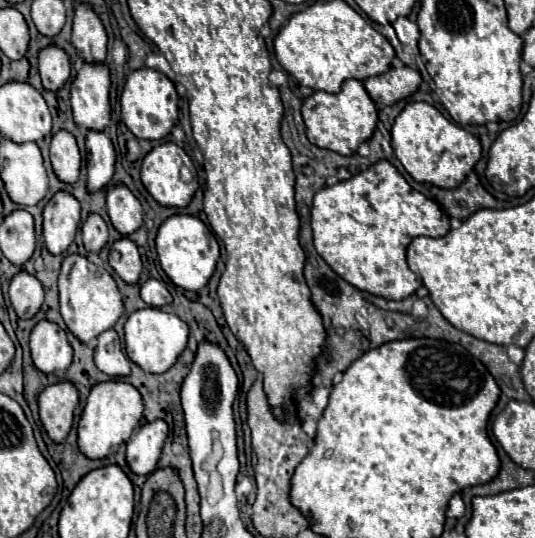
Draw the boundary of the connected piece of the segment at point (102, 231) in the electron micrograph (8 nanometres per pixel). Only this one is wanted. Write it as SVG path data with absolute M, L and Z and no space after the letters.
M90 214L86 218L86 222L82 224L82 238L86 250L90 252L100 252L104 248L104 244L108 242L108 228L100 214Z

